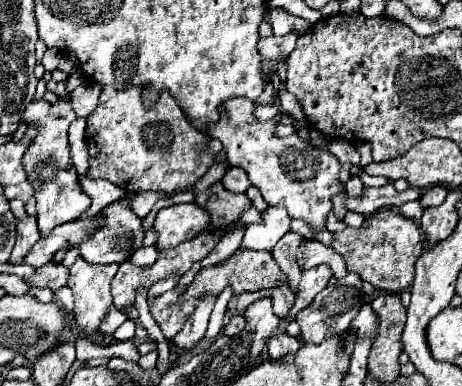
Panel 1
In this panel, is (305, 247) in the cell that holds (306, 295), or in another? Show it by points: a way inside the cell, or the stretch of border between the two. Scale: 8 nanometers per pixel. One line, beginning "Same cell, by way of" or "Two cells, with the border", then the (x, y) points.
Two cells, with the border (302, 270), (307, 271), (307, 269), (313, 269), (313, 267), (317, 267), (317, 265), (330, 265), (334, 277)

